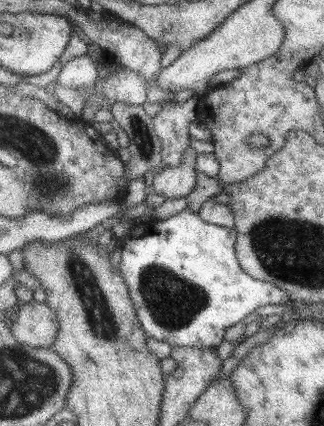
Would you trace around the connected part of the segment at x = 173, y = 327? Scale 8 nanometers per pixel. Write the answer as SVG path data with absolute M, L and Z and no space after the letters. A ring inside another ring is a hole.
M187 208L163 220L151 220L148 226L145 230L132 230L126 239L120 239L118 264L137 321L147 337L164 341L170 346L215 348L223 341L227 327L235 325L255 309L273 303L285 305L291 302L275 284L251 277L241 269L234 250L234 228L205 223Z

